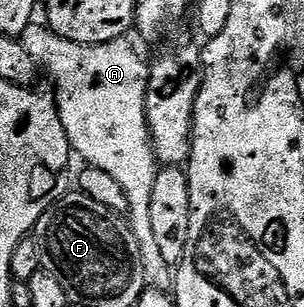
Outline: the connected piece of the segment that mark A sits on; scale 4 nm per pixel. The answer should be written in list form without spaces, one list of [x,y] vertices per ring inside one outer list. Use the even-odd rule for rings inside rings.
[[[38,20],[30,22],[28,28],[24,28],[20,40],[24,48],[28,48],[34,61],[45,73],[47,70],[54,81],[52,90],[56,95],[58,115],[70,140],[71,151],[77,157],[79,154],[86,166],[95,166],[108,172],[108,176],[112,176],[112,180],[116,180],[116,184],[124,188],[129,204],[128,221],[140,244],[147,283],[159,290],[169,291],[172,286],[172,267],[160,254],[160,244],[156,244],[156,235],[152,232],[152,188],[156,188],[160,166],[156,161],[154,144],[150,141],[150,125],[146,119],[146,93],[150,83],[148,62],[138,55],[138,50],[130,43],[129,37],[108,40],[104,44],[76,44],[72,40],[64,40],[49,25]]]

